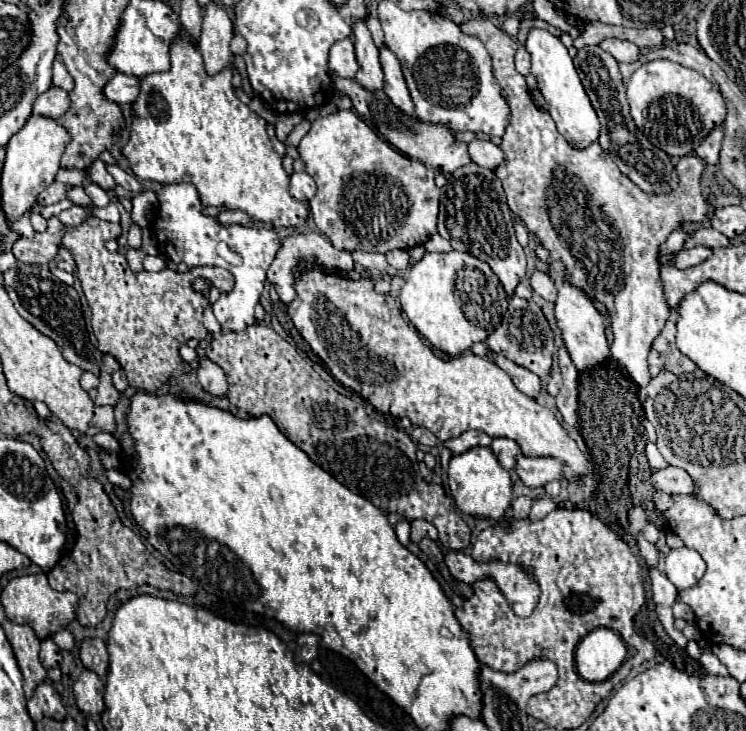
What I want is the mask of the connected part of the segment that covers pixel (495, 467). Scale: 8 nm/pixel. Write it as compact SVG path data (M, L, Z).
M473 447L461 455L453 455L449 463L449 489L461 513L499 521L507 515L513 501L513 485L509 473L499 465L489 447Z

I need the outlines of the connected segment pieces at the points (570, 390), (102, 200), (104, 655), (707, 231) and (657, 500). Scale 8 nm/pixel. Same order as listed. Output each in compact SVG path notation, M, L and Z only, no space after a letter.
M565 347L559 349L559 367L563 375L563 387L557 395L557 409L569 425L577 425L577 369Z
M87 185L87 193L89 193L89 197L93 199L93 203L97 203L97 207L105 207L107 203L109 203L109 197L107 197L107 193L103 191L103 189L99 189L97 185Z
M85 639L81 643L81 661L87 669L95 671L101 679L107 677L109 667L109 653L103 639Z
M701 227L697 231L691 231L689 237L685 239L684 249L691 249L691 247L697 247L697 245L703 245L703 247L727 247L729 245L729 239L723 237L719 231L711 229L711 227Z
M656 490L653 494L653 502L661 513L665 513L665 511L673 505L673 500L670 498L670 496L662 493L659 490Z

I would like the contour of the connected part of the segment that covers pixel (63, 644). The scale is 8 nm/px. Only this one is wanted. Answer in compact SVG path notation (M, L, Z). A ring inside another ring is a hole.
M63 629L63 631L55 633L51 639L59 645L59 649L67 649L67 651L71 651L71 649L73 649L73 645L75 645L75 637L73 637L67 629Z

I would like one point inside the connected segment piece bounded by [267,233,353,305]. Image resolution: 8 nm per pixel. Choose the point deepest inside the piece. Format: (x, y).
(312, 248)

